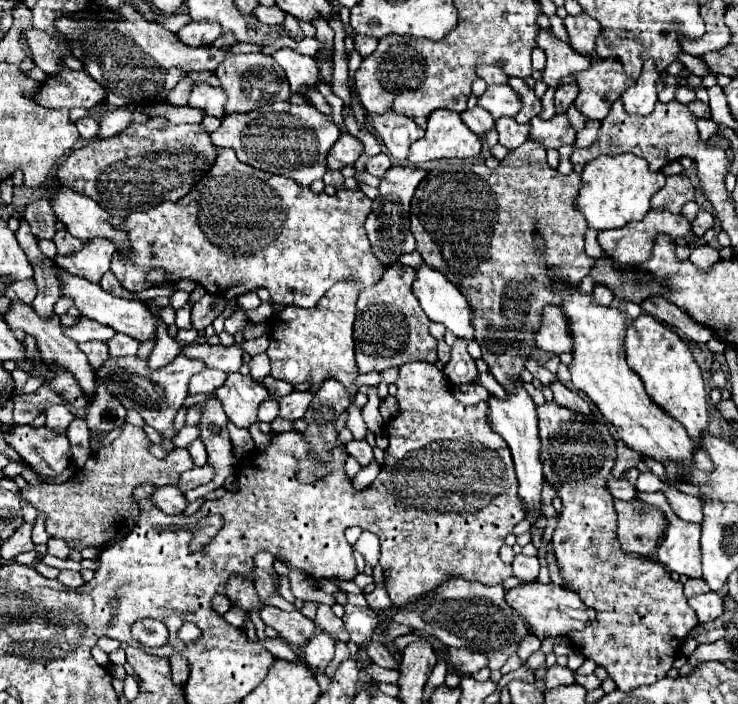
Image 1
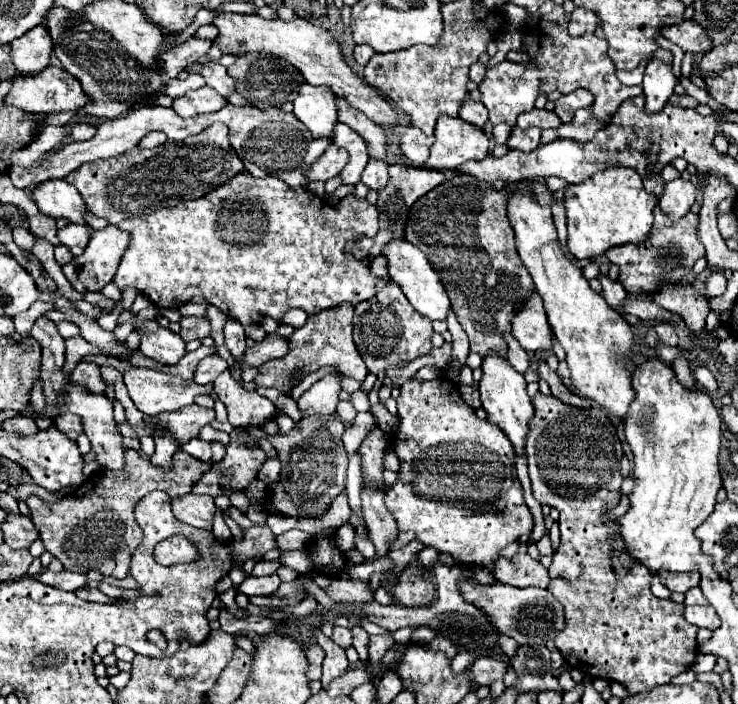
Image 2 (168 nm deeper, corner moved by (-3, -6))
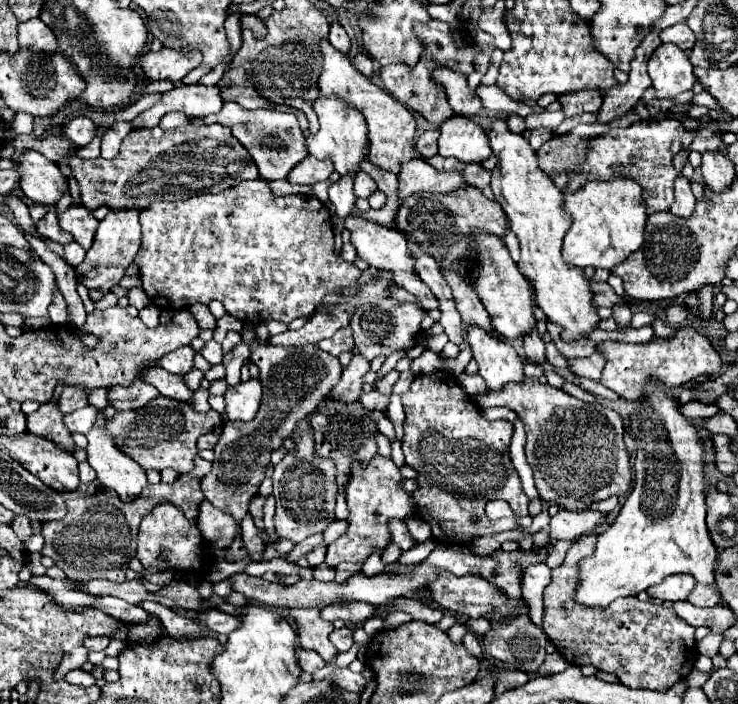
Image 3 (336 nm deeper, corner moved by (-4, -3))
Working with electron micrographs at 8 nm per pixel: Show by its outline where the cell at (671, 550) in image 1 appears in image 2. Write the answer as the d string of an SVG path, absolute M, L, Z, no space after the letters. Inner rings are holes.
M659 572L659 580L671 592L685 594L689 588L699 586L699 572Z

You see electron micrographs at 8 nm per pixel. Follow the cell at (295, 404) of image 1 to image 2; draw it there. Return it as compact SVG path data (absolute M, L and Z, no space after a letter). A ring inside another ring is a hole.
M337 374L325 376L297 400L297 406L305 416L333 414L339 404L339 392L341 392L341 378Z

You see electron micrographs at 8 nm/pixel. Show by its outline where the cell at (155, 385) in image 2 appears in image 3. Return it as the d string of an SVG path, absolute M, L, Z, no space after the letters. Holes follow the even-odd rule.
M134 379L132 385L124 387L124 385L116 385L108 391L108 399L110 405L116 407L118 411L126 411L126 409L142 409L146 407L152 399L162 397L160 391L148 383L144 383L142 379Z

